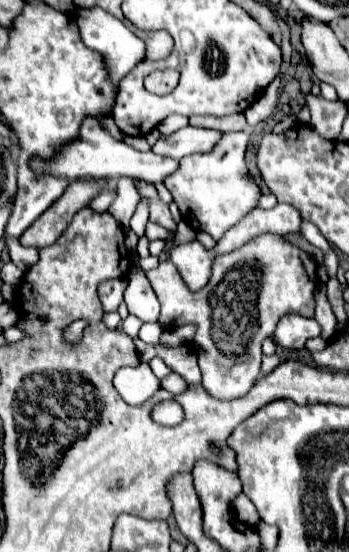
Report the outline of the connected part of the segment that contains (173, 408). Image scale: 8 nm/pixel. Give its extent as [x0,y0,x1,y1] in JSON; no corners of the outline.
[151,401,184,426]

